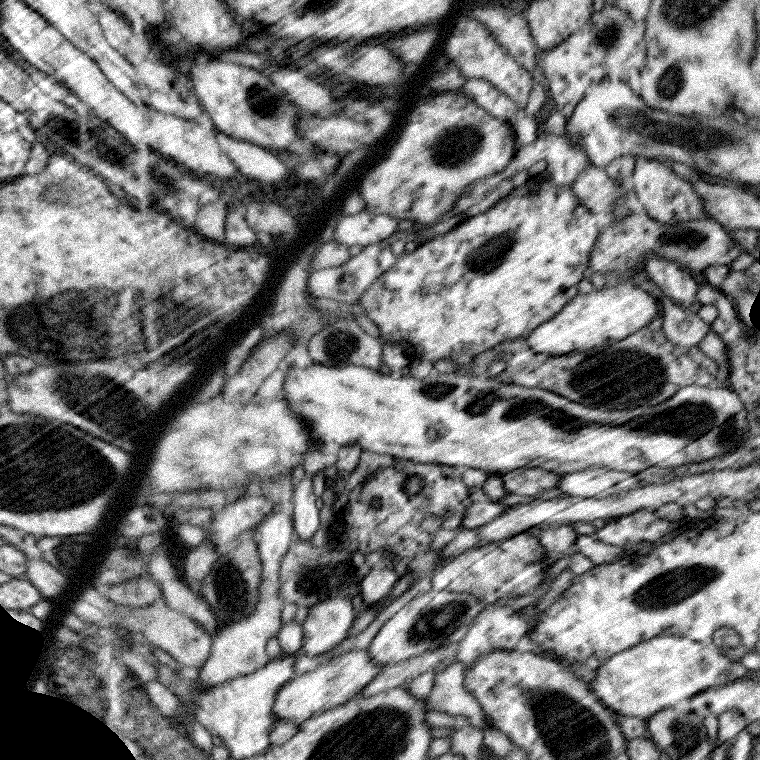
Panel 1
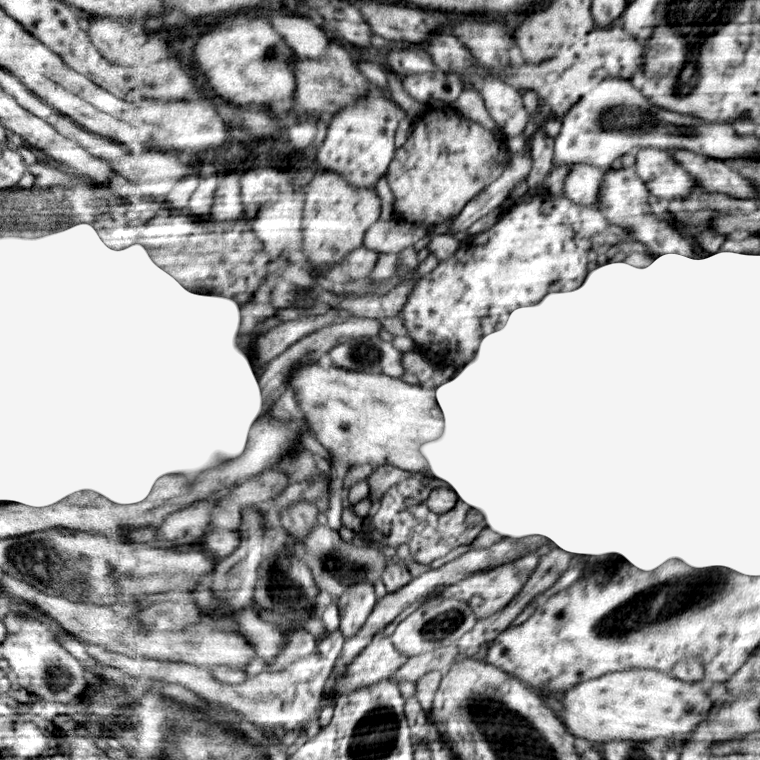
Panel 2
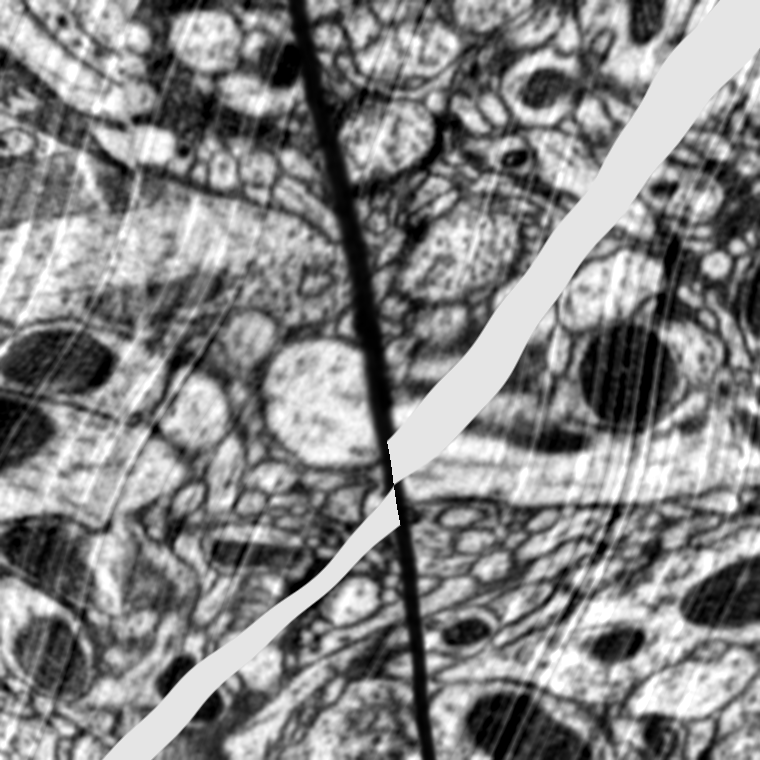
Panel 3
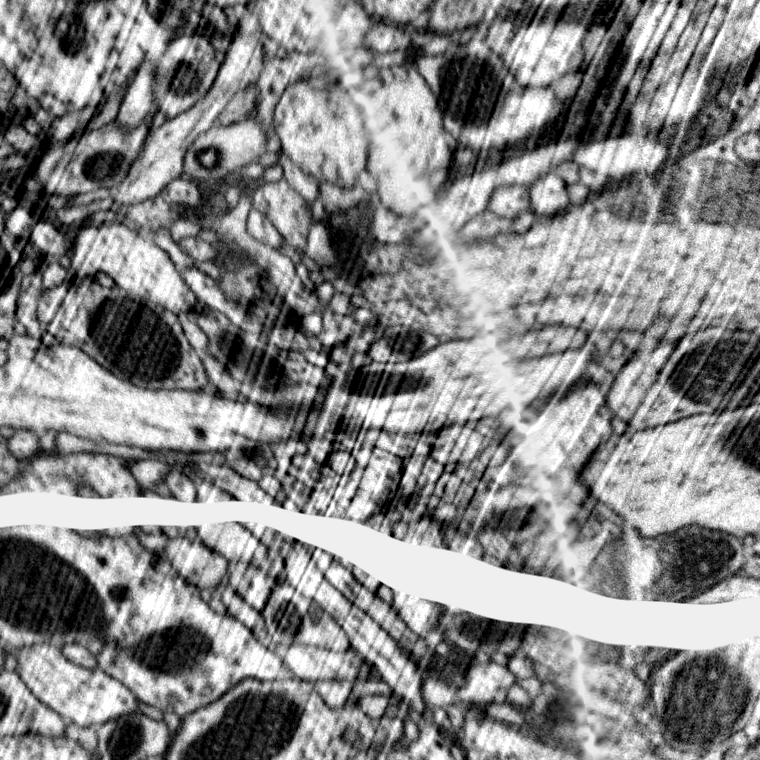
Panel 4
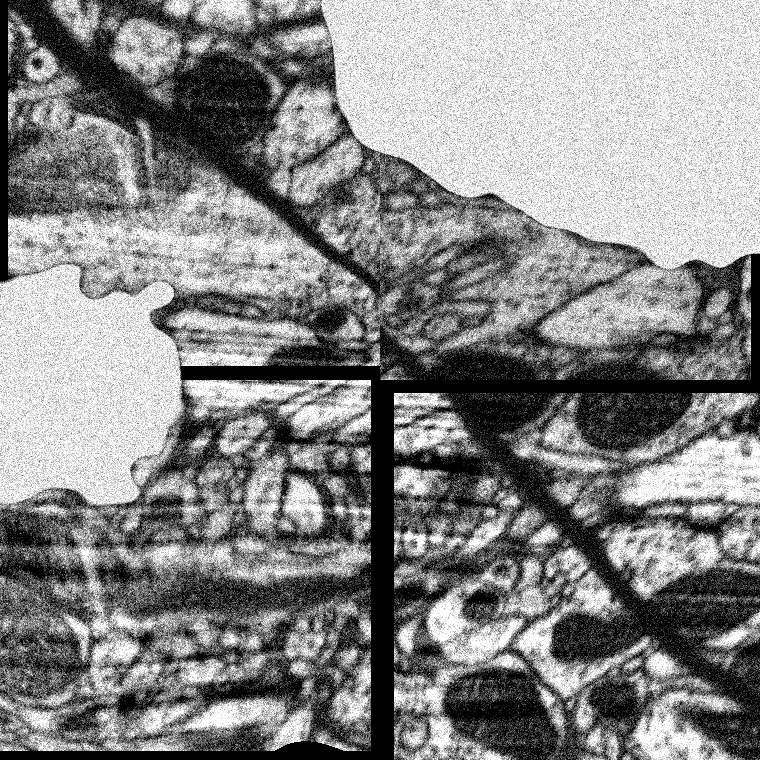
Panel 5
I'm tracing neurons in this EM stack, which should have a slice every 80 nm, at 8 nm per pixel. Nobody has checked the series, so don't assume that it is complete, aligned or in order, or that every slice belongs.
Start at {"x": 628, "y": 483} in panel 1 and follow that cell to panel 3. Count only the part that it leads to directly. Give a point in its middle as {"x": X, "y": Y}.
{"x": 588, "y": 521}

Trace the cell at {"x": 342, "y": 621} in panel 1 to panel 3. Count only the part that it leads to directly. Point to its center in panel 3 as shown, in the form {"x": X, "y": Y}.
{"x": 352, "y": 602}

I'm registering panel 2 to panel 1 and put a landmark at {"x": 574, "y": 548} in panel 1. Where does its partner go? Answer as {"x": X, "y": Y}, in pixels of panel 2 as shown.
{"x": 573, "y": 562}

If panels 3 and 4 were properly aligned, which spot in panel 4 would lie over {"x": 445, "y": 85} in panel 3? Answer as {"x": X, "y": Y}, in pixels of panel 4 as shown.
{"x": 264, "y": 60}

